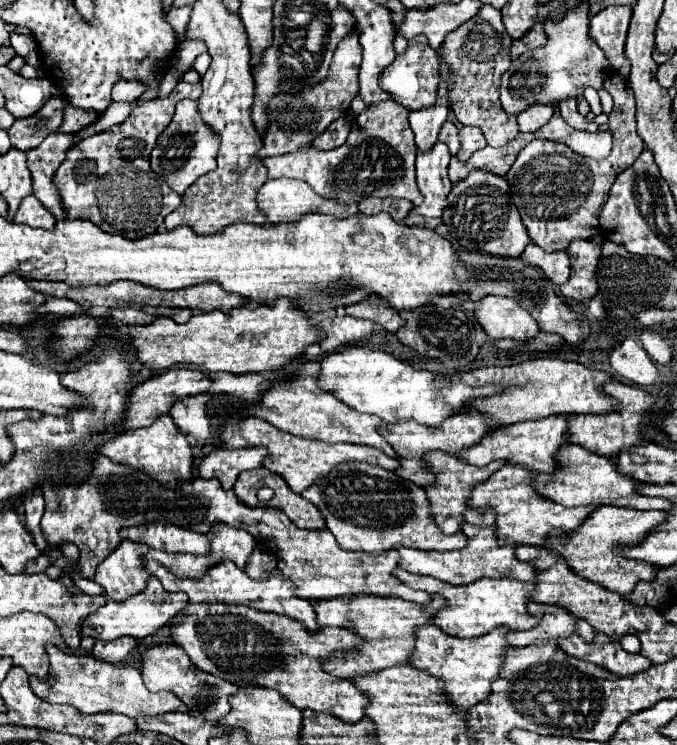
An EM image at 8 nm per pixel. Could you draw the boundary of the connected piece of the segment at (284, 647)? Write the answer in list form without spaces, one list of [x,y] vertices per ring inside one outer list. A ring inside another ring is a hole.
[[[187,605],[183,619],[171,623],[171,641],[181,647],[191,663],[211,675],[231,681],[237,687],[275,689],[297,709],[329,711],[345,723],[357,723],[367,707],[365,695],[349,679],[337,679],[321,669],[321,661],[335,649],[353,649],[361,639],[347,629],[319,627],[311,633],[295,619],[263,613],[245,605]]]

